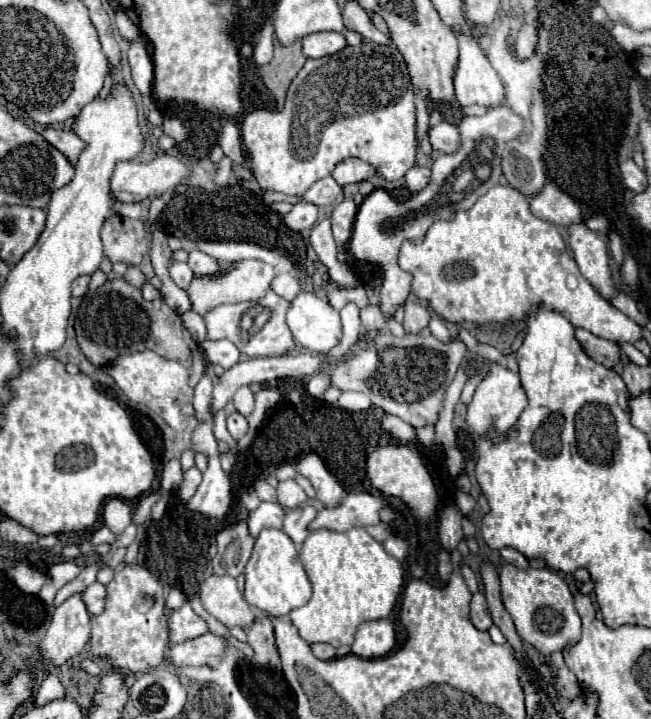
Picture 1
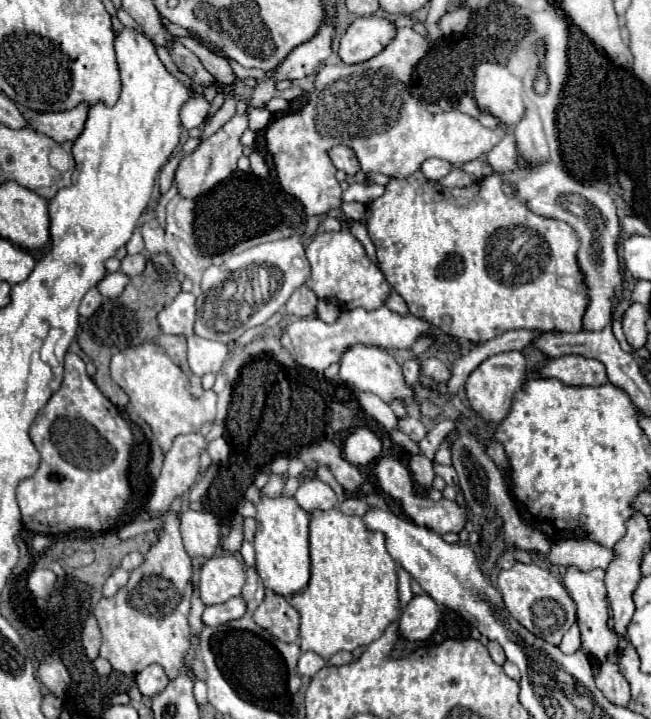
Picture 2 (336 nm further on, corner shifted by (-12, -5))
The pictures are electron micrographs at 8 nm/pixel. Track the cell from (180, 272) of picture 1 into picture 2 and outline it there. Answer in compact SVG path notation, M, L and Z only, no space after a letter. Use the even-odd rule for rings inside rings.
M178 293L176 299L158 313L158 325L166 335L190 337L196 319L196 297L192 293Z

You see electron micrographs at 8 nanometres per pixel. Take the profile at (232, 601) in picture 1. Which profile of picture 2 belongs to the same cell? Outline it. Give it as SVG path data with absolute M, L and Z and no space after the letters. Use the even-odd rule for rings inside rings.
M222 553L204 561L200 567L198 593L204 605L226 603L230 597L242 593L246 571L238 555Z

